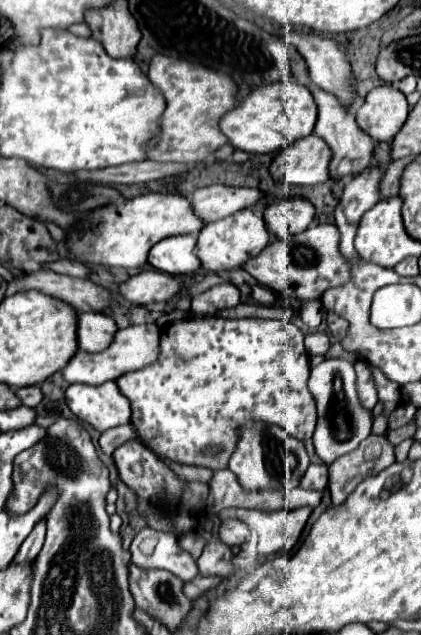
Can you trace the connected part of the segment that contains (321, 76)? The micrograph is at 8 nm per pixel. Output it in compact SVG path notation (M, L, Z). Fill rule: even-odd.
M288 33L292 35L292 45L298 49L298 53L302 55L302 59L306 61L308 67L308 75L310 79L324 91L330 91L332 95L336 95L340 99L340 103L352 107L356 101L356 89L354 89L354 79L352 79L352 71L350 71L350 63L346 59L346 55L338 49L336 41L326 39L326 37L318 37L318 35L310 35L310 33Z

